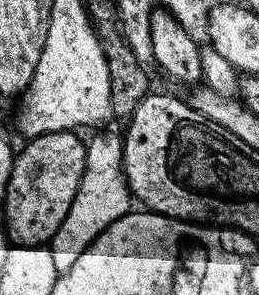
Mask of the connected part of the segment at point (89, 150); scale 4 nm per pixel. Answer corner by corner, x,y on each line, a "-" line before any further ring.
95,130
91,134
94,136
88,139
86,143
86,168
80,177
80,189
72,201
72,209
68,209
68,217
64,217
63,223
60,224
60,229
56,229
56,233
49,241
48,246
52,253
52,265
56,265
56,269
60,273
72,269
72,265
76,262
76,257
80,257
80,253
88,250
96,241
96,237
100,233
104,233
104,229
108,229
108,225
112,225
120,217
130,214
132,210
130,187
126,183
126,172
122,170
123,136
119,132
117,135
116,132
110,130

